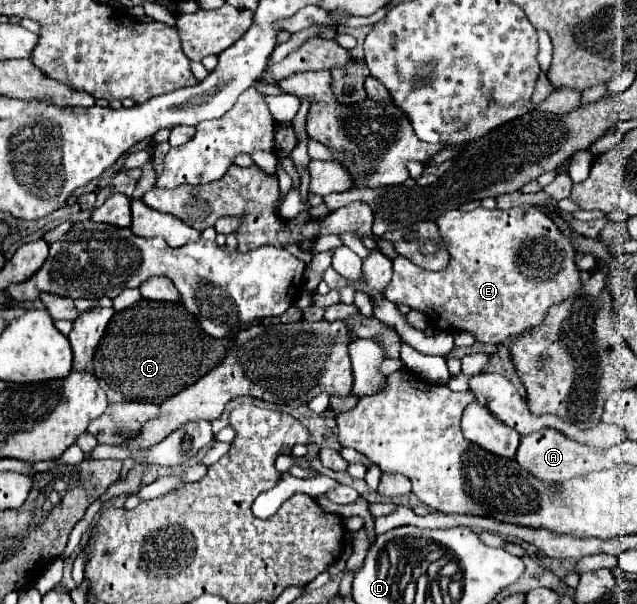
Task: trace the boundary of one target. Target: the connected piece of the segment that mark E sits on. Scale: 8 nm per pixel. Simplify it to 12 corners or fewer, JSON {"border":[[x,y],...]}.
{"border":[[541,209],[437,219],[441,271],[393,261],[385,297],[501,343],[581,287]]}

